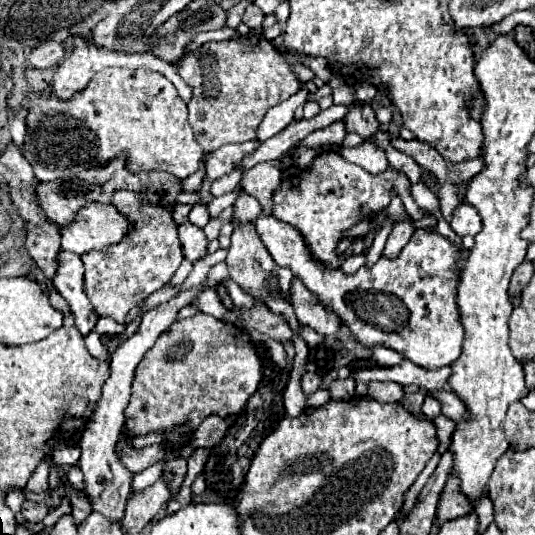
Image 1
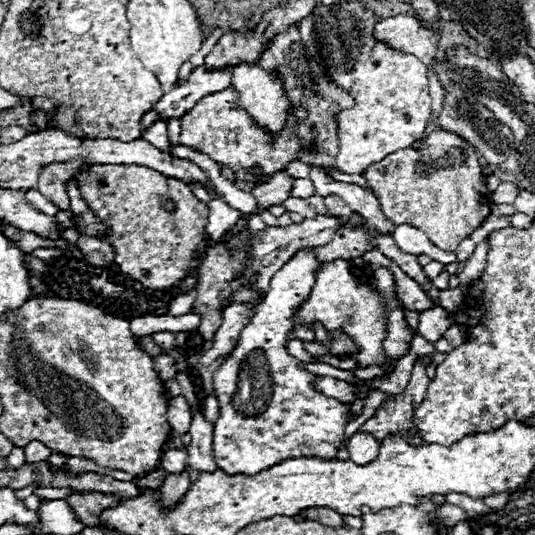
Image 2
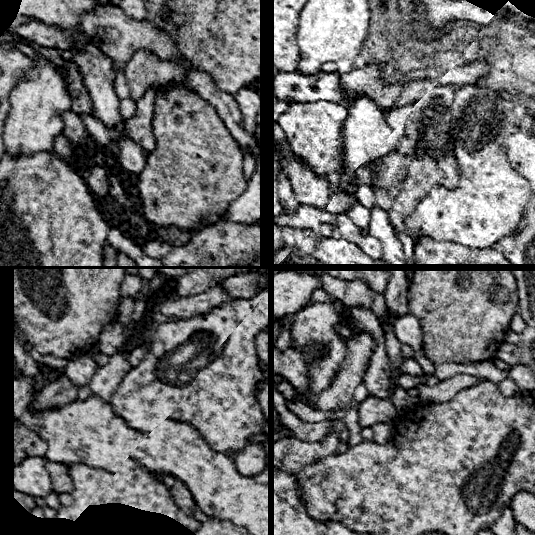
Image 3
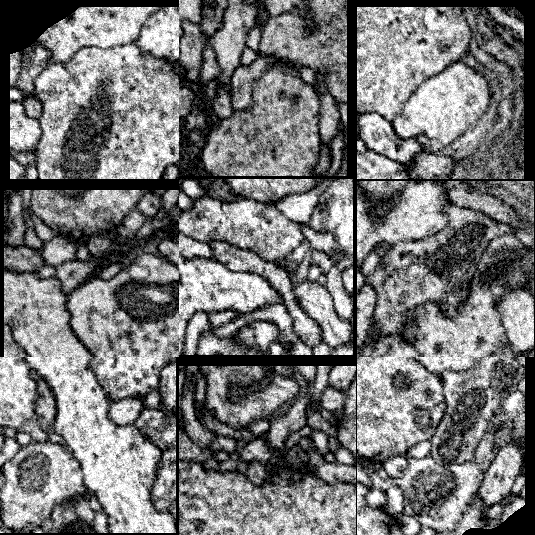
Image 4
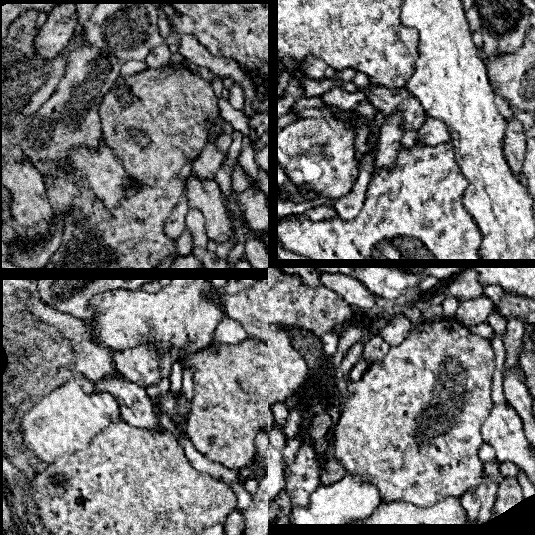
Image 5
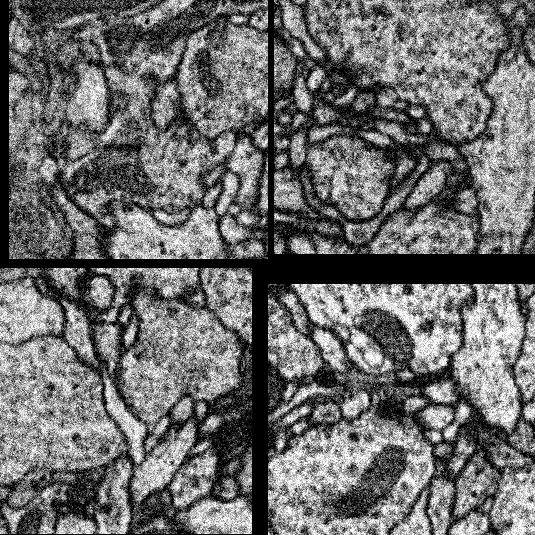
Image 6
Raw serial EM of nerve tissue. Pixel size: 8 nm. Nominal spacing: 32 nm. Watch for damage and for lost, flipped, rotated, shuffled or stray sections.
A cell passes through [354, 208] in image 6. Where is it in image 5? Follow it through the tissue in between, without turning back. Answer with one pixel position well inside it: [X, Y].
[318, 154]

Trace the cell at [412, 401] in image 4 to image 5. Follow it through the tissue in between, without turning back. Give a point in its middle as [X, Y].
[157, 122]

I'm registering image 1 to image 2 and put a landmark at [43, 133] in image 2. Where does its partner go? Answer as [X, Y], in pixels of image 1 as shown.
[82, 452]

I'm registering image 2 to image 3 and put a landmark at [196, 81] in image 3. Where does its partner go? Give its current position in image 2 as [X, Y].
[103, 152]

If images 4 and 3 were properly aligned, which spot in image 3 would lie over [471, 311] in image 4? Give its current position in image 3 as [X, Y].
[475, 176]

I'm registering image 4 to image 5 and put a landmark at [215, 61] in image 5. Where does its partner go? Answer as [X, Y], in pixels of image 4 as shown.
[348, 477]

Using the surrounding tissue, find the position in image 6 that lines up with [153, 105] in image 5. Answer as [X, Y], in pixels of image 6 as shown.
[238, 60]

